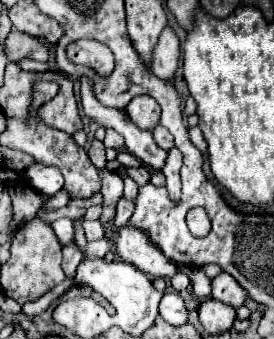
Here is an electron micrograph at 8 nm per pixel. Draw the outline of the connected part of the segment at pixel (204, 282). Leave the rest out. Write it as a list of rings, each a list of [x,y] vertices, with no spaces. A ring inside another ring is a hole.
[[[182,268],[182,272],[186,272],[188,276],[190,276],[190,280],[192,280],[192,286],[194,286],[194,294],[198,296],[198,298],[210,298],[210,278],[202,272],[202,270],[198,270],[198,268]]]

